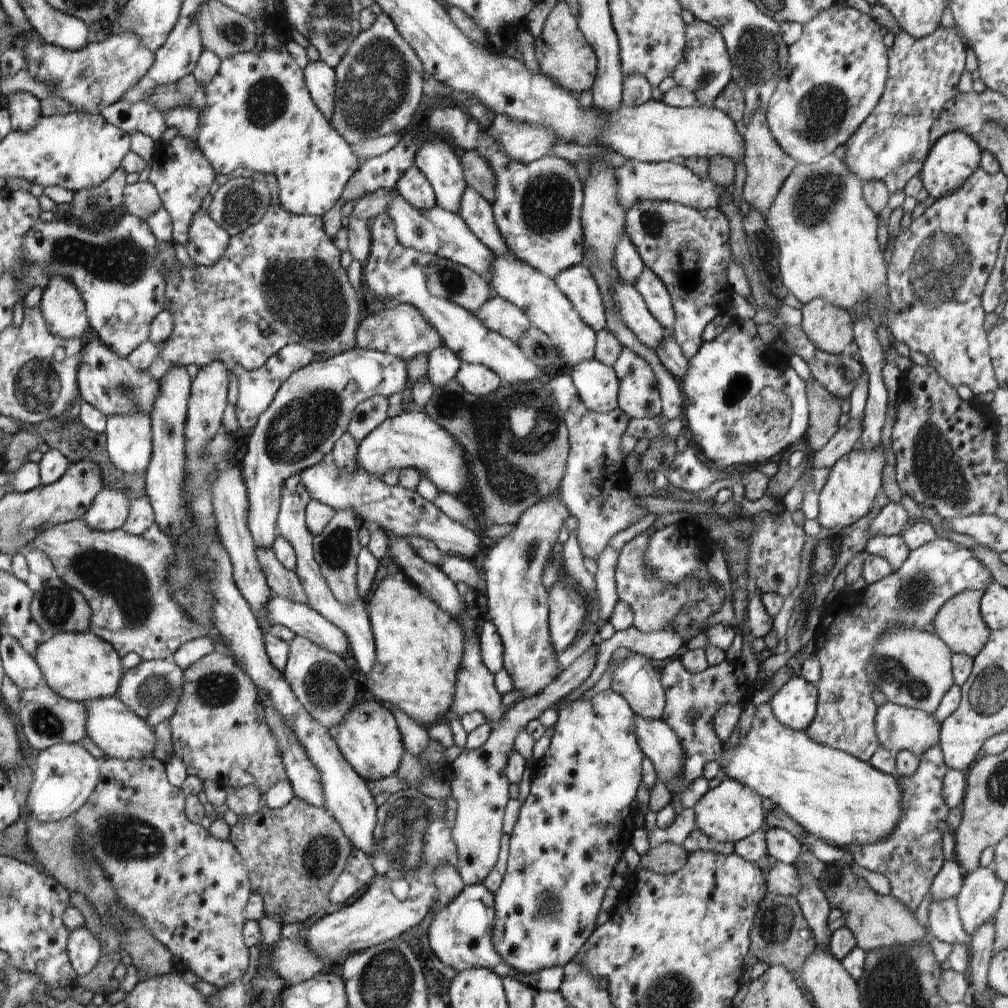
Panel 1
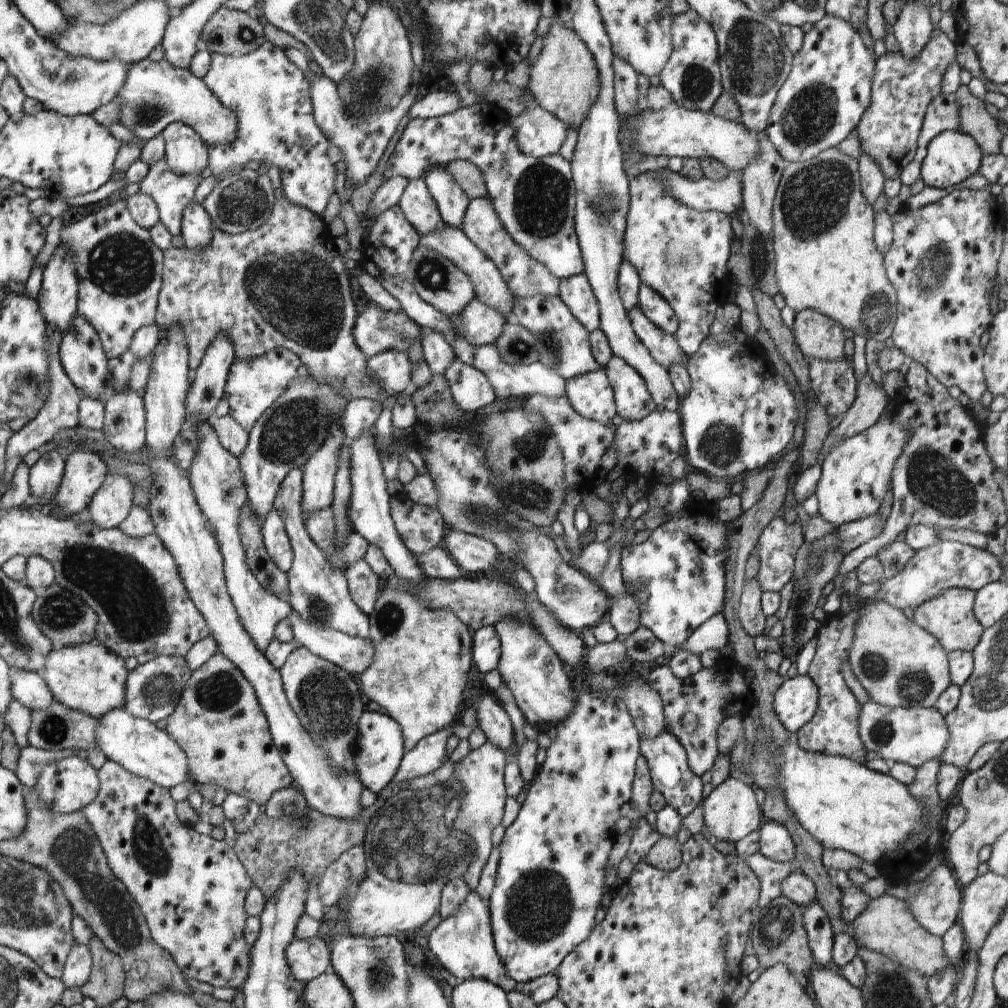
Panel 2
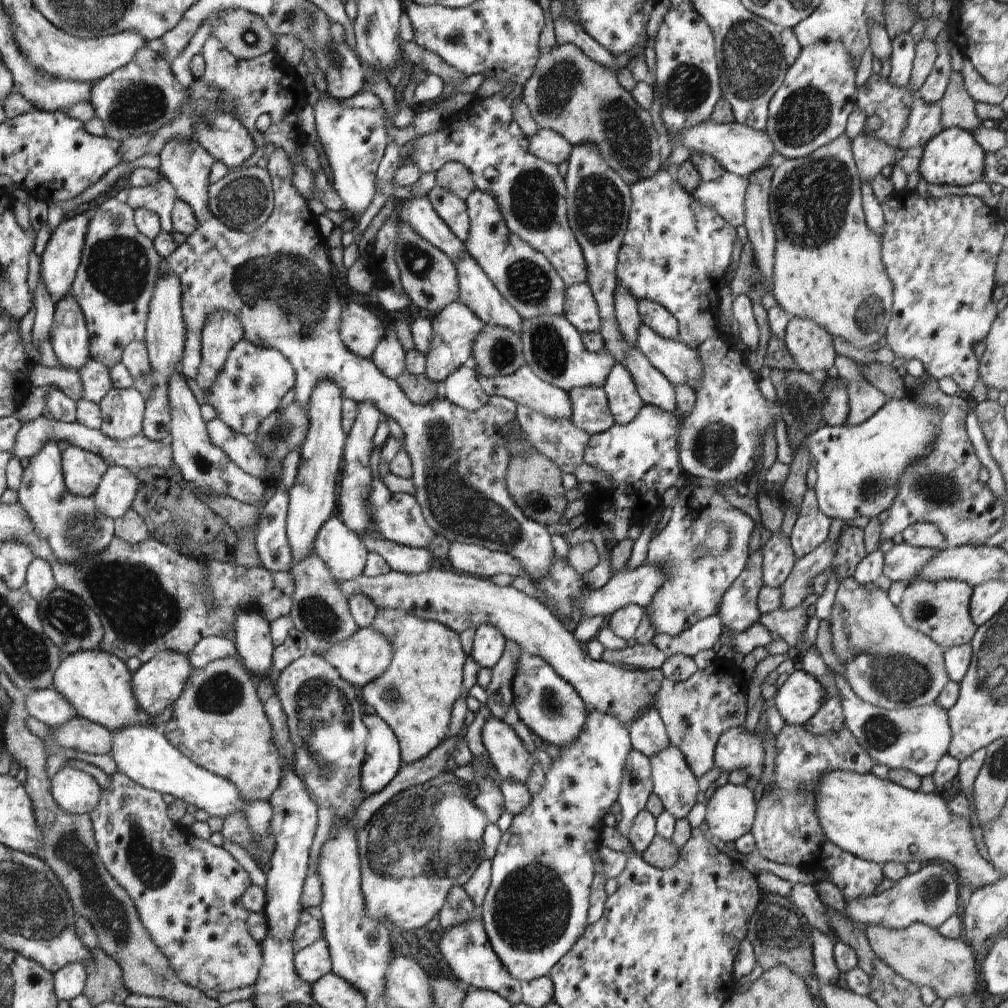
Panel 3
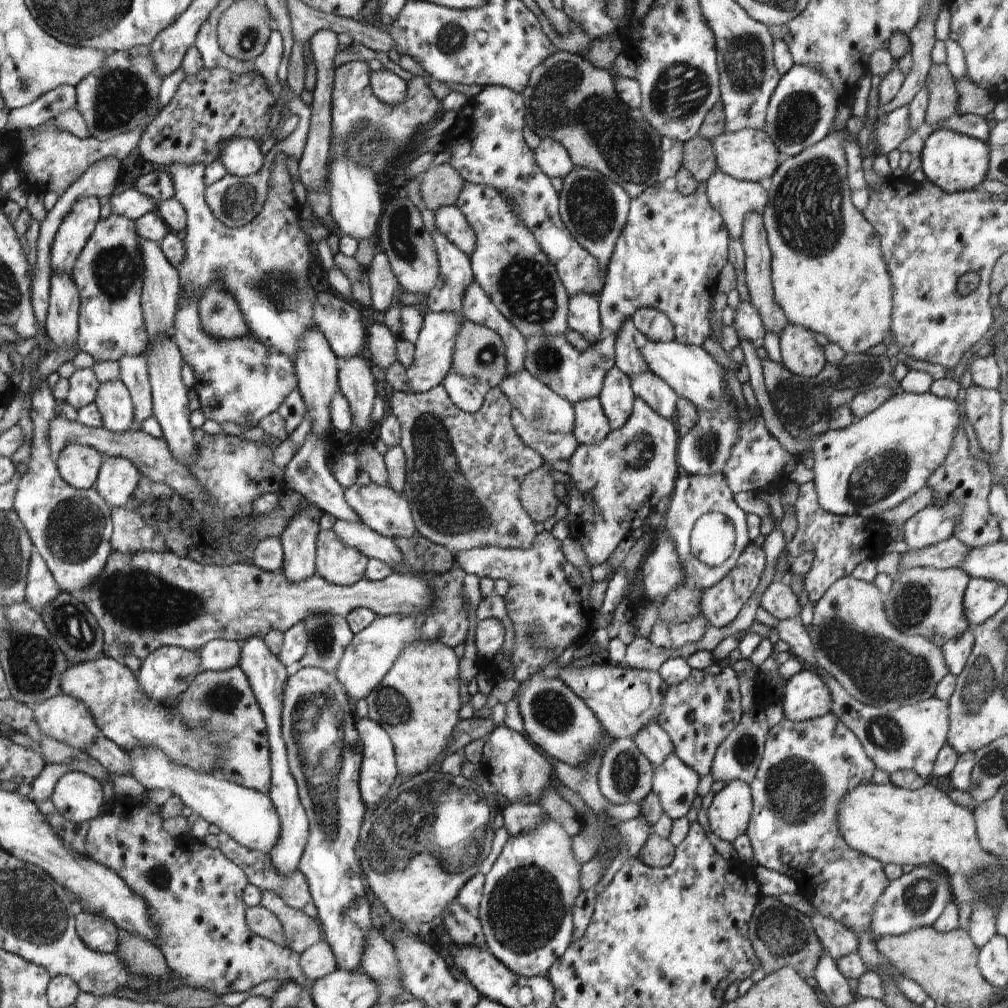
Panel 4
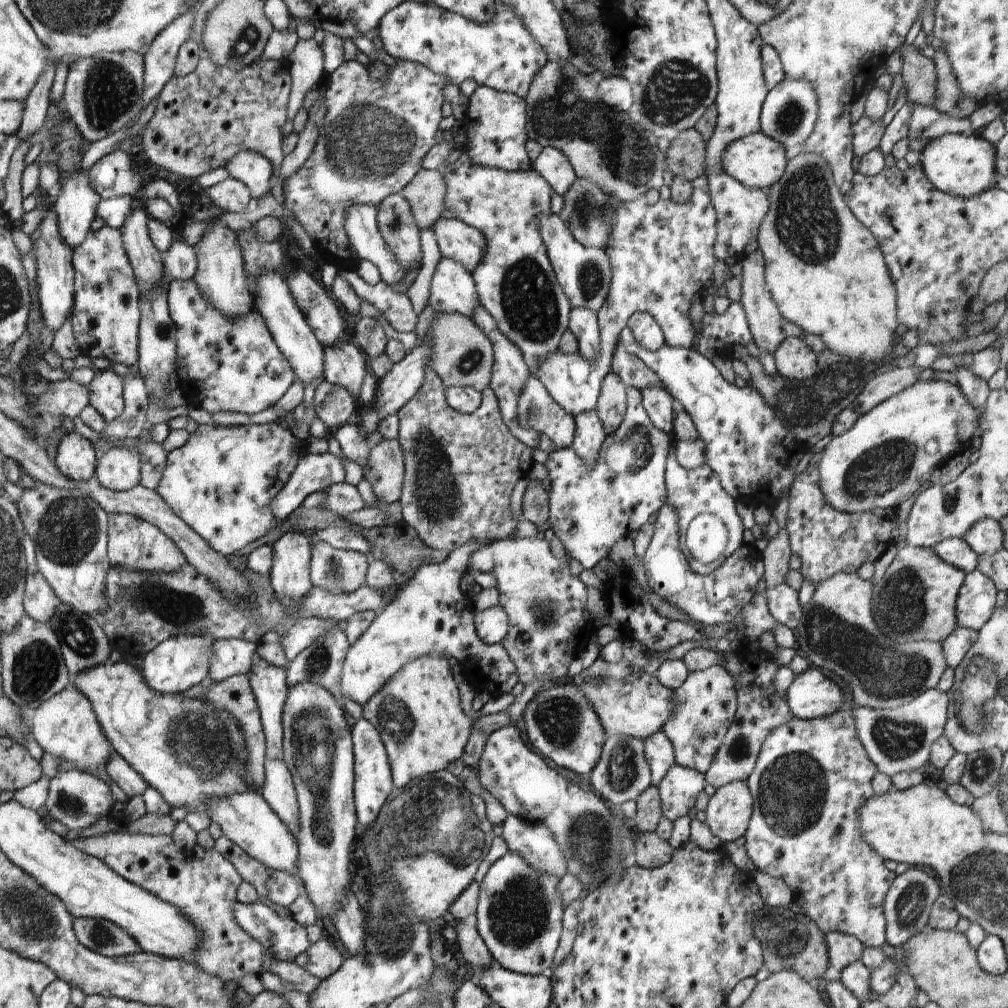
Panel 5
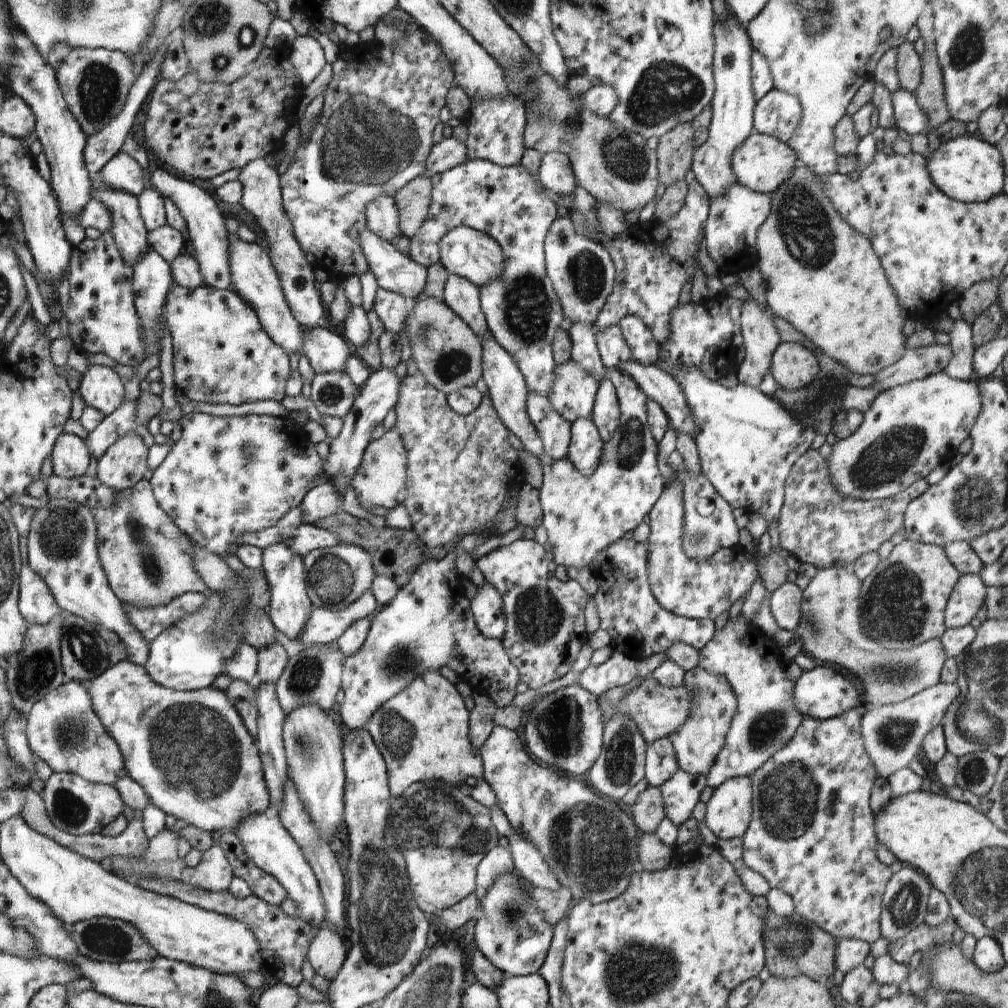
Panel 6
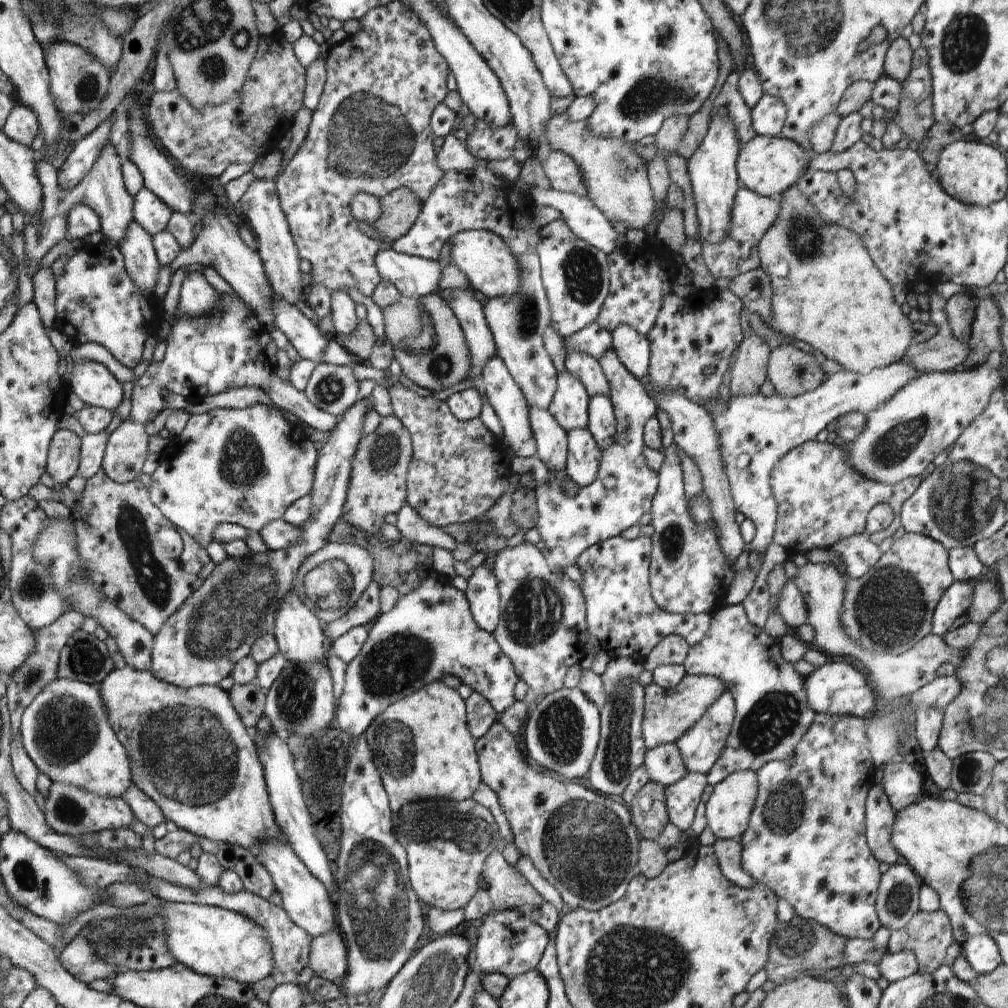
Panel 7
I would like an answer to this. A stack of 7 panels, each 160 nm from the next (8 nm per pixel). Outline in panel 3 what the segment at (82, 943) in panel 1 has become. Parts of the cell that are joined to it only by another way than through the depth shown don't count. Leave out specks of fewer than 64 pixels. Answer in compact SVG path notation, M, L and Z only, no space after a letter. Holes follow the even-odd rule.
M80 962L69 963L54 976L56 997L59 1000L71 1001L86 990L87 970Z

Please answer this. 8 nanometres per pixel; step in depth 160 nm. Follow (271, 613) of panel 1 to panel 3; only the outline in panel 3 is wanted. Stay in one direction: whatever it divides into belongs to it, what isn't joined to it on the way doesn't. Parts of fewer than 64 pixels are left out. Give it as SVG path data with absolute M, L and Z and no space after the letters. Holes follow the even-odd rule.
M365 627L357 631L351 638L336 642L328 652L324 652L321 656L339 670L339 674L344 680L350 682L352 686L362 689L364 684L384 675L392 659L392 652L394 652L392 644L386 636L376 632L374 628Z

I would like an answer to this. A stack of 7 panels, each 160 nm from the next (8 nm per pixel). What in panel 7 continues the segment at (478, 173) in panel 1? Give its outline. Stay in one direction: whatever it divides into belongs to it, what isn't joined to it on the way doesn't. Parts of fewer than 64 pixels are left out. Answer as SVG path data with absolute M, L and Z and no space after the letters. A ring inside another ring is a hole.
M406 186L381 198L383 202L382 216L374 228L380 232L384 241L390 244L402 239L415 226L422 214L423 203L416 192Z

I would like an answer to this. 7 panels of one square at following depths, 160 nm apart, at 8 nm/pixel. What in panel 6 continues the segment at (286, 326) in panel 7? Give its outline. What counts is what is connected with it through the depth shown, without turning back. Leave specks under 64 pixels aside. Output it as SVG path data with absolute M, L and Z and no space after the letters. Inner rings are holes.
M326 327L304 328L303 338L303 355L308 358L315 374L330 371L344 371L346 358L354 355L352 346L344 338L331 332Z

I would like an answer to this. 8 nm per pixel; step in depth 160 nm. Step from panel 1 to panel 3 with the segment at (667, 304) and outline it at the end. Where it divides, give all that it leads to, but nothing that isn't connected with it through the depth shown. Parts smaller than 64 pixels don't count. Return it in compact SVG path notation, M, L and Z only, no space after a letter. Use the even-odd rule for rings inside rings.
M643 299L639 301L639 316L649 328L663 338L678 341L679 322L663 305Z

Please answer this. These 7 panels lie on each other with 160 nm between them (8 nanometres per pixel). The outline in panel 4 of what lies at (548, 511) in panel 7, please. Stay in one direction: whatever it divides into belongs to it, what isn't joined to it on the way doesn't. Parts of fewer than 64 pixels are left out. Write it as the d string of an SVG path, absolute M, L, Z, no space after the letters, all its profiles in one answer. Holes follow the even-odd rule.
M635 398L634 411L624 427L611 430L607 439L600 444L580 445L572 454L571 469L567 472L570 483L566 485L566 520L570 526L570 537L580 544L591 566L606 563L616 546L630 536L639 521L646 520L649 514L656 512L660 500L675 492L678 478L676 450L679 450L679 443L678 432L674 436L674 424L659 416L646 401Z

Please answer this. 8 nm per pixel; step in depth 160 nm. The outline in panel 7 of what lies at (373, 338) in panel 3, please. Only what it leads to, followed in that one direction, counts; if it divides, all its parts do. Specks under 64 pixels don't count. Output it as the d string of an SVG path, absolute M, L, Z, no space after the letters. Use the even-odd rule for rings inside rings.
M254 178L252 184L248 186L248 190L244 192L244 196L238 203L239 213L241 216L247 217L249 224L252 225L252 230L256 233L258 240L257 252L259 253L260 259L263 261L264 269L267 270L268 280L271 281L271 288L273 292L278 295L282 300L286 300L288 304L293 304L298 300L294 298L302 298L304 292L302 290L302 280L300 280L300 254L298 246L296 246L295 238L292 237L291 226L288 225L287 217L284 216L283 209L280 207L279 192L276 189L275 180L258 180Z

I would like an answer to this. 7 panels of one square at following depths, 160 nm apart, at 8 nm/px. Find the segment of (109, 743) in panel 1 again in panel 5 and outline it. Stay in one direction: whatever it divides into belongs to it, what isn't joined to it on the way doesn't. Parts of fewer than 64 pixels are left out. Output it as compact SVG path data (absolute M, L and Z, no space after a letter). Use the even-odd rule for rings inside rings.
M250 791L214 800L212 806L212 812L208 815L220 824L226 838L238 844L248 856L264 863L269 869L284 871L293 877L298 877L298 840L260 792Z

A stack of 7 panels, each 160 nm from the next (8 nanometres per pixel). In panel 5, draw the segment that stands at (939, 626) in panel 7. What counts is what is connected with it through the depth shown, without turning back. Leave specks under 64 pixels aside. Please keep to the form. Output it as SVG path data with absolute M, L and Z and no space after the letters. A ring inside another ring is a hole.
M978 569L966 573L956 599L956 618L960 627L979 631L992 616L998 590Z

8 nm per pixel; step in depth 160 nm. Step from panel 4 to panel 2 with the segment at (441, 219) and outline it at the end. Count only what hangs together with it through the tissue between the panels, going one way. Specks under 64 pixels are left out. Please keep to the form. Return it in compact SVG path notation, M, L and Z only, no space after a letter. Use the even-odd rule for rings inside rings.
M444 166L430 168L423 180L439 208L444 224L462 229L471 199L464 193L460 184L450 176Z

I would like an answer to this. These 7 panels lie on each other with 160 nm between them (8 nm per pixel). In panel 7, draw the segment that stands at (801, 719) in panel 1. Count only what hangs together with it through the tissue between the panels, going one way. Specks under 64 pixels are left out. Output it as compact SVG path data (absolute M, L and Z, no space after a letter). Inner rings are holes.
M829 661L805 676L804 686L808 708L816 714L860 716L864 719L864 716L871 712L876 716L874 712L876 694L864 676L850 664Z

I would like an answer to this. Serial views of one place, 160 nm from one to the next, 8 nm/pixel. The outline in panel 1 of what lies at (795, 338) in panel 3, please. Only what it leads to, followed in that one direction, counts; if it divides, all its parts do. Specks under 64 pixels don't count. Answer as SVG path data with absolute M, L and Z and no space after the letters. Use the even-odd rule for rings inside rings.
M816 298L801 309L802 329L816 348L840 355L854 341L854 322L848 310Z

